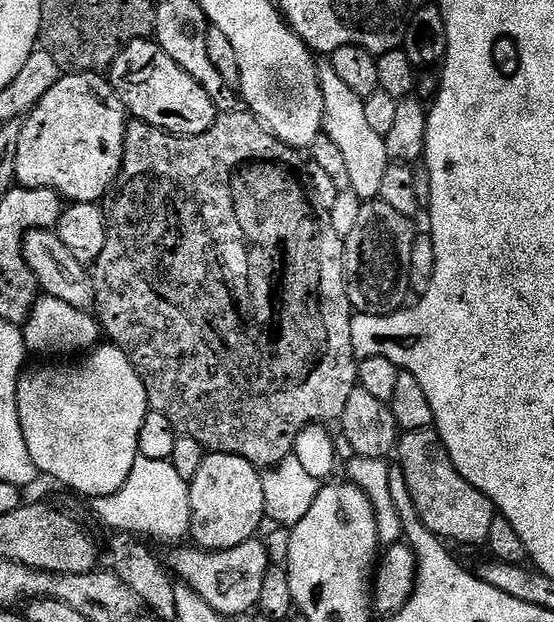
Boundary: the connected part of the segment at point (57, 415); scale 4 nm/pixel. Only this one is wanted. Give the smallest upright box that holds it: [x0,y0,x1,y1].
[16,344,148,500]

